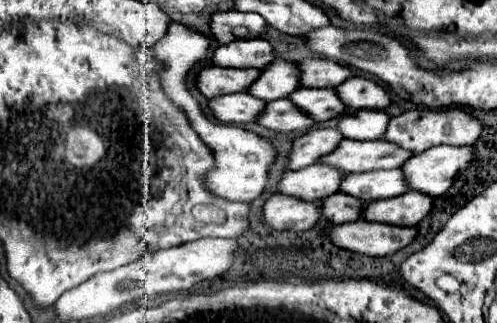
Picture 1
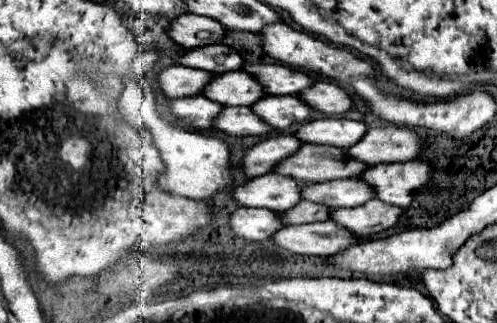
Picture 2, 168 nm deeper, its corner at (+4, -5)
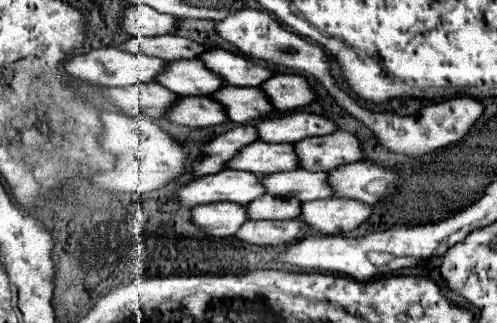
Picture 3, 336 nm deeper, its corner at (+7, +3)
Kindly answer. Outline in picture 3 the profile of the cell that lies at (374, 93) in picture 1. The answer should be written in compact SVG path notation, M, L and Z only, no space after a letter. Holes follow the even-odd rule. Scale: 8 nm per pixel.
M277 74L261 88L279 112L291 112L317 100L317 92L301 74Z

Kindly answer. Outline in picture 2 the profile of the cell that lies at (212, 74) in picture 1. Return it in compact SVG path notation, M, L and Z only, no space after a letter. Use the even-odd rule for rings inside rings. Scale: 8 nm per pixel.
M168 66L162 72L158 72L158 88L168 98L184 98L184 96L196 96L208 84L208 80L214 74L204 70L194 70L186 66Z

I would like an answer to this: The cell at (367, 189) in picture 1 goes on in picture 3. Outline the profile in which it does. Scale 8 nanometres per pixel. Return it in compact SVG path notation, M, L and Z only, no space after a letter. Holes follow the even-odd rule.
M303 168L291 172L275 172L261 178L267 194L279 198L297 198L301 202L331 198L333 188L329 188L329 174L325 172L305 172Z

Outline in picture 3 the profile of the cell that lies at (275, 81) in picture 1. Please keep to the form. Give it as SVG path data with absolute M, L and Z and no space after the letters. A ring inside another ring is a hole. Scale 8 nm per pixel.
M175 60L167 64L157 84L169 88L179 96L213 96L217 88L227 86L221 76L209 72L201 60Z

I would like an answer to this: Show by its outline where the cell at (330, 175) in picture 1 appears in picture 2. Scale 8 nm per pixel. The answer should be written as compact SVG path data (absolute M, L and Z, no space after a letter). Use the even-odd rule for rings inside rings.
M268 172L234 188L230 196L238 206L254 206L284 212L300 202L300 186L292 178Z

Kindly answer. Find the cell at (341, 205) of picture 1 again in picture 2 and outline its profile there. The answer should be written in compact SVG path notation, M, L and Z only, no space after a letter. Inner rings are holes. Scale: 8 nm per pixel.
M300 200L294 208L290 208L286 212L278 212L278 220L282 224L308 224L308 222L328 220L328 212L330 212L330 208Z

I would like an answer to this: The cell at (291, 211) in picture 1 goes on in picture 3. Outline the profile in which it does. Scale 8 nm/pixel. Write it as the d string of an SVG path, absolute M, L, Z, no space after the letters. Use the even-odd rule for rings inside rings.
M217 202L193 208L193 224L209 236L233 236L249 220L243 204Z

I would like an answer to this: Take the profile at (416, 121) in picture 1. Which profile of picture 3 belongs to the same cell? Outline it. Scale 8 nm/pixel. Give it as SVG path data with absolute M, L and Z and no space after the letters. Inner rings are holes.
M345 130L327 136L305 138L295 144L301 168L311 172L331 172L333 168L361 160L361 140Z

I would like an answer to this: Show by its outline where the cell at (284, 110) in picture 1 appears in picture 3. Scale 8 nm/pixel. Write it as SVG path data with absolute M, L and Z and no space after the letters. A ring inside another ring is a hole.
M183 96L179 102L169 110L167 118L175 124L191 126L191 128L205 128L229 122L221 104L215 104L213 98L205 96Z

